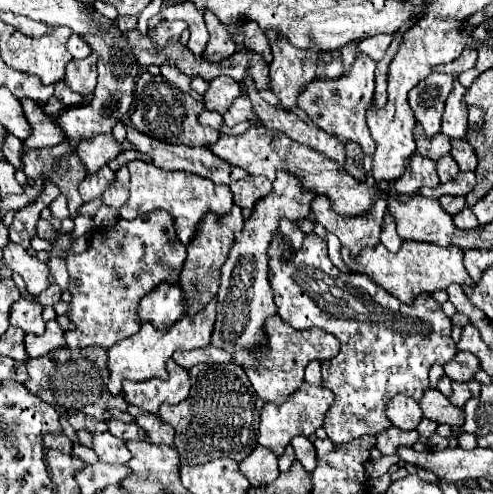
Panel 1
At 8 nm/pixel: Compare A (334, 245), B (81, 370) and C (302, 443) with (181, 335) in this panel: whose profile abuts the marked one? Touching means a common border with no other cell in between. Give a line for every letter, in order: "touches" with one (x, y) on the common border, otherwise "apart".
A: apart
B: touches (108, 378)
C: apart

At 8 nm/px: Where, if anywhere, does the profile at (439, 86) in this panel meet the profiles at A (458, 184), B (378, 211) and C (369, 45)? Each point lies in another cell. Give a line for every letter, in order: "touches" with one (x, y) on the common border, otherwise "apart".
A: apart
B: apart
C: apart

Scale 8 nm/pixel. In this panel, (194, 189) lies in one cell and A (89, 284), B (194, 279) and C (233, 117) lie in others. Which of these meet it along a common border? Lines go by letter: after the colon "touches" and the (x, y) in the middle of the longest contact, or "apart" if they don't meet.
A: touches (165, 210)
B: touches (214, 217)
C: apart

